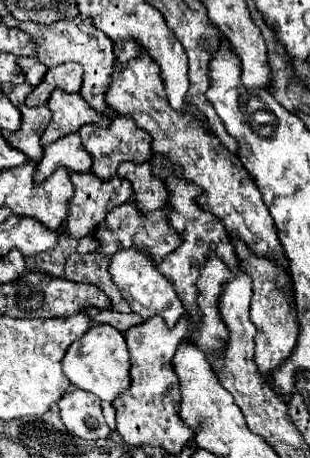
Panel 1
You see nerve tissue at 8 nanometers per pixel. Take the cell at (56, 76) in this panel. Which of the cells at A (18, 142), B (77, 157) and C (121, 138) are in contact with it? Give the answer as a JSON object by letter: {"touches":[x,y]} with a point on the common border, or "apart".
{"A":{"touches":[34,106]},"B":"apart","C":"apart"}

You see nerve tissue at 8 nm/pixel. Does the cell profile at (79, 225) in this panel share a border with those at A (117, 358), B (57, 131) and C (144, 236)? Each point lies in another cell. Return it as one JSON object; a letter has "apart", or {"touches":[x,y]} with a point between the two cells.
{"A":"apart","B":"apart","C":{"touches":[110,211]}}

